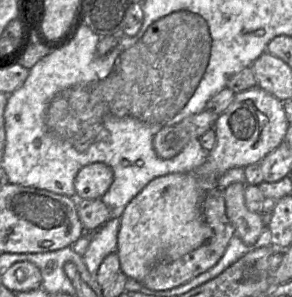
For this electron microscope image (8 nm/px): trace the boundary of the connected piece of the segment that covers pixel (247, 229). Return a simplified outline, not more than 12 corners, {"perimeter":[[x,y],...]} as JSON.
{"perimeter":[[247,183],[223,190],[226,213],[245,244],[256,243],[265,221],[245,205]]}

